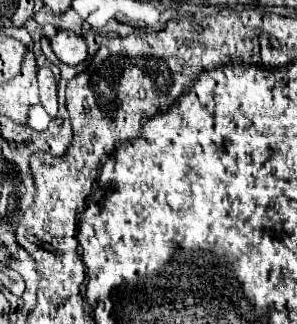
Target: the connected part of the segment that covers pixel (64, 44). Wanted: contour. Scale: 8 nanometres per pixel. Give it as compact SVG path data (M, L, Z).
M59 30L57 36L51 38L51 48L53 48L55 56L69 66L77 66L77 64L85 62L85 58L87 58L85 40L71 30Z

